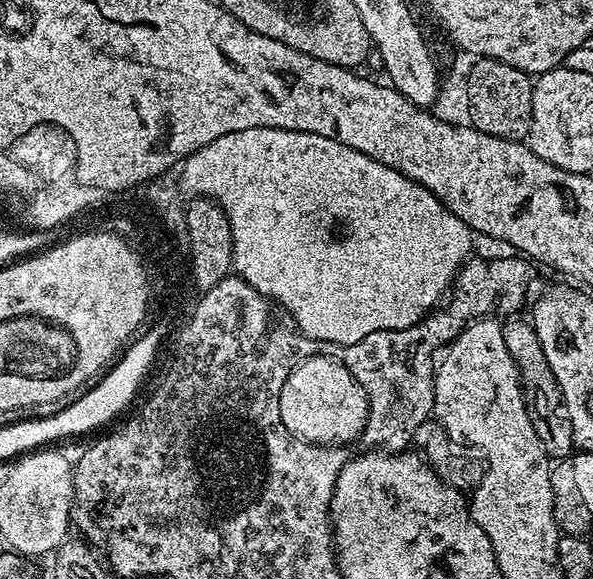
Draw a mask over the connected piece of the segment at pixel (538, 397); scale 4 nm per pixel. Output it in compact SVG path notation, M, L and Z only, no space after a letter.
M520 319L505 320L502 328L506 339L506 351L510 353L510 359L516 361L516 367L520 370L520 379L526 394L532 426L536 428L540 444L544 446L544 452L549 458L569 457L574 453L572 424L568 422L565 410L562 408L560 388L546 363L546 351L542 351L542 343L538 343L538 335L532 324L527 320L516 320Z

